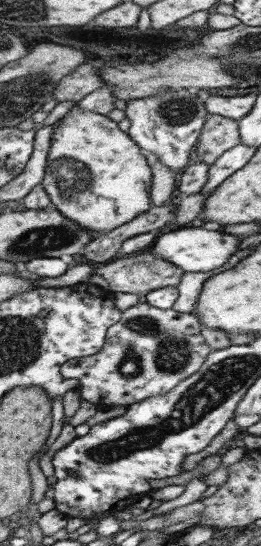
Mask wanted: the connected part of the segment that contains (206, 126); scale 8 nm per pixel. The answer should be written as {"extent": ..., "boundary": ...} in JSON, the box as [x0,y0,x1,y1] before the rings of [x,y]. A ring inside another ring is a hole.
{"extent":[192,114,239,166],"boundary":[[[218,114],[207,115],[192,148],[194,160],[209,166],[220,154],[239,142],[237,121]]]}

